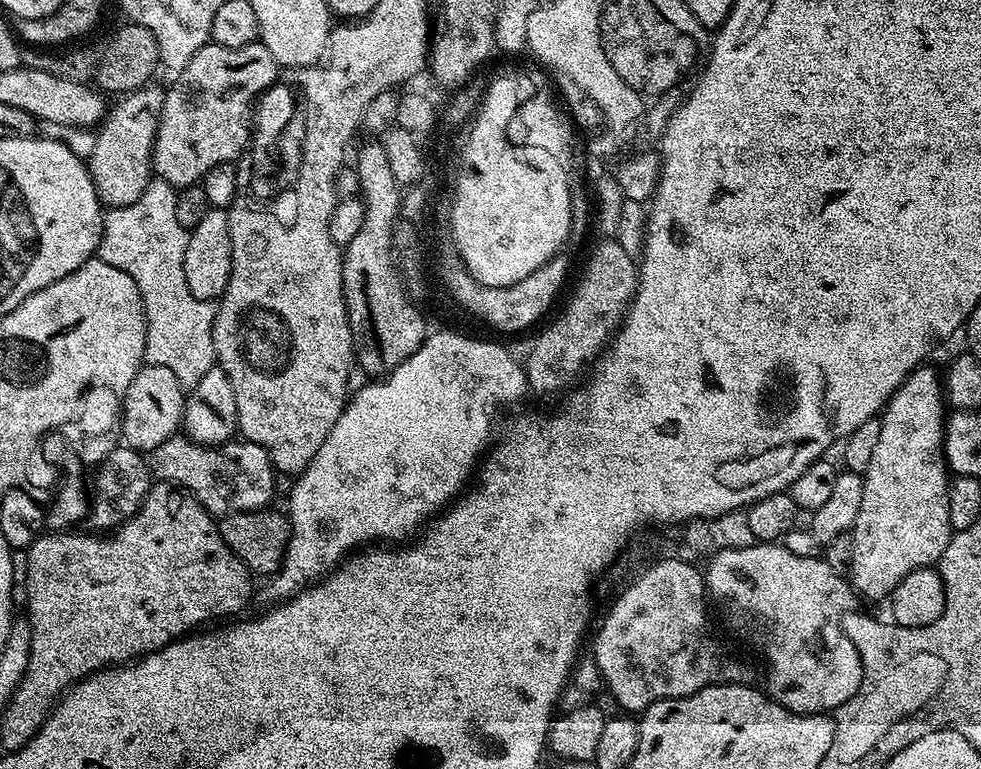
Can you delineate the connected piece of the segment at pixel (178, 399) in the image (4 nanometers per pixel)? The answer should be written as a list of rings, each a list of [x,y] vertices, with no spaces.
[[[145,363],[134,382],[130,382],[118,413],[118,432],[123,443],[141,454],[152,452],[154,446],[162,446],[162,442],[177,435],[181,427],[185,399],[185,389],[171,370],[166,370],[166,366]]]

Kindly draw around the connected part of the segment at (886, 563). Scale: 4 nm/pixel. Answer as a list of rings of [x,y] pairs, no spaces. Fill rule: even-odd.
[[[921,366],[911,372],[884,405],[879,417],[878,443],[874,446],[870,466],[862,474],[862,506],[858,506],[858,518],[851,530],[853,560],[850,583],[863,599],[865,596],[868,600],[887,601],[894,586],[898,586],[898,582],[902,582],[906,574],[935,565],[952,538],[948,501],[950,473],[942,455],[946,401],[941,377],[938,372],[928,367]]]

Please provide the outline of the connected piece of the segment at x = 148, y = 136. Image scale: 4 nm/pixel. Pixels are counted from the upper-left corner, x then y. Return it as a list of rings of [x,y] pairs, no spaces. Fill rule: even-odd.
[[[145,86],[121,95],[116,105],[111,105],[108,117],[99,125],[100,133],[91,141],[92,153],[86,156],[88,172],[96,187],[101,205],[121,208],[138,198],[150,187],[153,179],[152,143],[158,130],[160,111],[164,105],[165,89]]]

